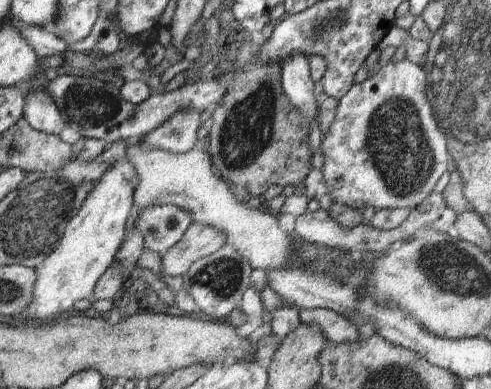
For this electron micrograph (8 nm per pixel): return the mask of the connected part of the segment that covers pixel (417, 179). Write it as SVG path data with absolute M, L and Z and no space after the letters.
M408 59L397 63L388 62L378 69L378 71L371 73L362 83L354 83L348 90L348 93L342 99L339 99L339 106L336 110L334 121L328 131L328 135L326 135L326 138L319 147L322 153L324 153L325 159L320 171L323 173L332 203L344 204L361 211L364 205L370 205L370 207L374 207L377 210L394 208L408 208L411 210L418 207L430 195L440 176L447 170L451 156L447 148L447 139L439 130L436 123L433 114L434 107L426 98L426 85L428 81L428 75L424 66L416 65L408 61Z

